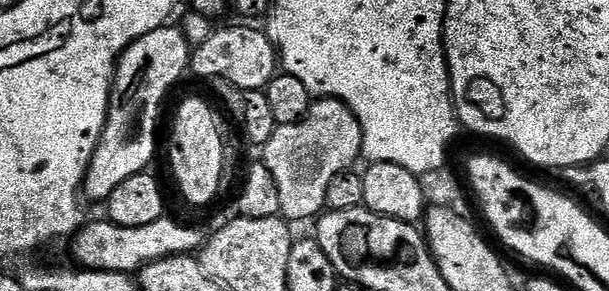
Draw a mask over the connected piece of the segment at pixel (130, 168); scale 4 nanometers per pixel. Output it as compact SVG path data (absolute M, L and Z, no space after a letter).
M167 24L148 32L148 36L140 36L118 59L114 71L114 84L110 87L106 127L90 161L86 179L82 181L82 194L87 203L105 203L112 196L112 192L120 188L124 180L128 180L128 176L144 174L151 169L150 161L158 150L158 113L162 110L162 101L165 100L166 93L181 80L182 73L187 73L191 53L192 42L189 42L174 24Z

